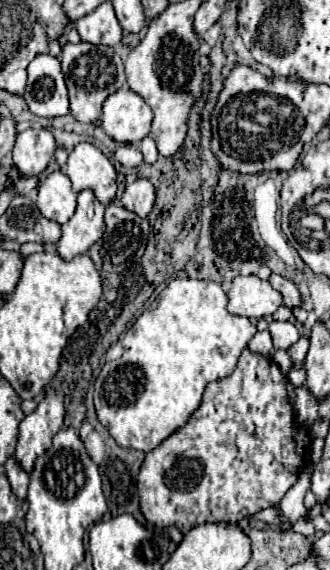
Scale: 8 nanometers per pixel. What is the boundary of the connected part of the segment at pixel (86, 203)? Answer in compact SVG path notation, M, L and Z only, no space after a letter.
M82 190L78 194L78 206L74 216L60 226L62 236L56 242L56 252L62 260L72 260L78 254L86 254L88 248L104 232L104 210L92 190Z

